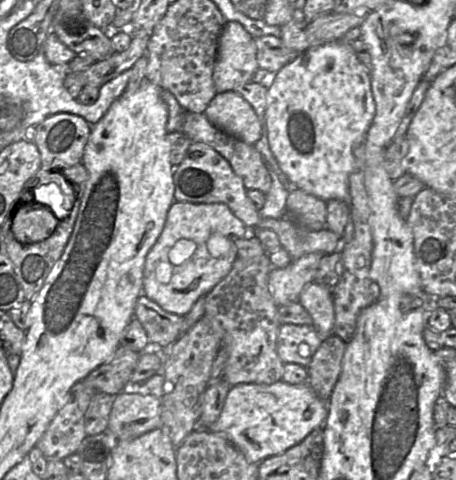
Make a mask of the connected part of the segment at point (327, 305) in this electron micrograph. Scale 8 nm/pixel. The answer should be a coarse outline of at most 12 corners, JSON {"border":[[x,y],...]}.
{"border":[[308,284],[298,301],[322,340],[334,333],[333,294]]}

